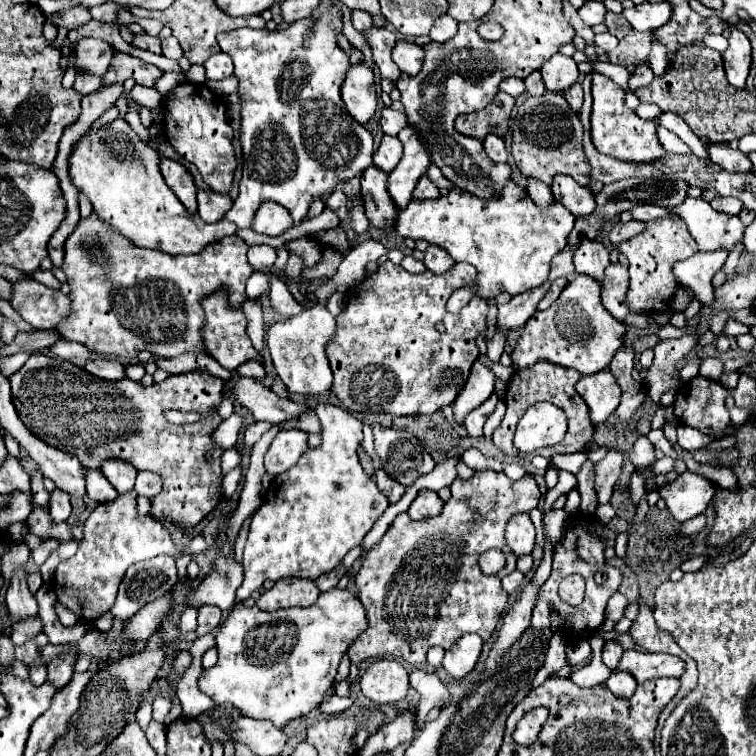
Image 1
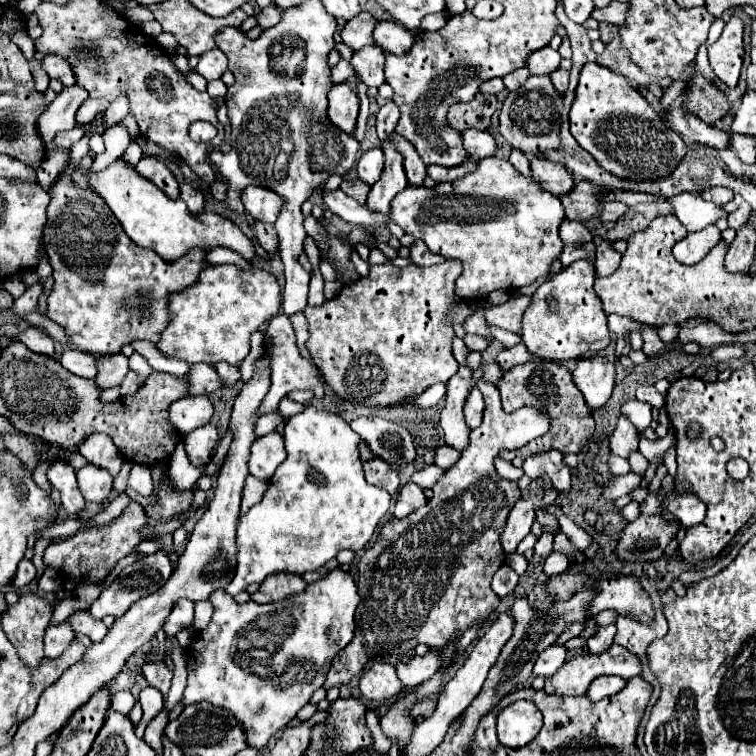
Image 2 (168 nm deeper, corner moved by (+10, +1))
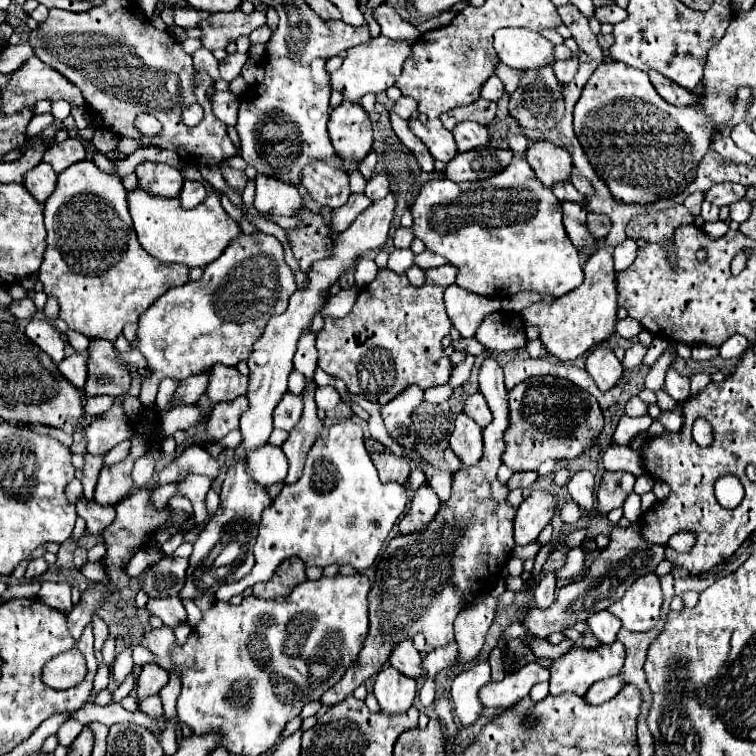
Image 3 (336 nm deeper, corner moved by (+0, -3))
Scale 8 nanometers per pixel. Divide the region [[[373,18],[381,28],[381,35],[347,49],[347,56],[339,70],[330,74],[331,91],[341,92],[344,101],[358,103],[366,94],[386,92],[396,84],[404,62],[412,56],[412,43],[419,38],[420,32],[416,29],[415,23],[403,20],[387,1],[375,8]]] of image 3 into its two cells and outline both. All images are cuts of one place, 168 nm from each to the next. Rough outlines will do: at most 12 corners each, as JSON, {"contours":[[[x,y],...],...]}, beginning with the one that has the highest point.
{"contours":[[[383,2],[373,12],[380,34],[415,42],[420,32]],[[372,37],[347,49],[331,91],[358,103],[397,83],[412,42]]]}

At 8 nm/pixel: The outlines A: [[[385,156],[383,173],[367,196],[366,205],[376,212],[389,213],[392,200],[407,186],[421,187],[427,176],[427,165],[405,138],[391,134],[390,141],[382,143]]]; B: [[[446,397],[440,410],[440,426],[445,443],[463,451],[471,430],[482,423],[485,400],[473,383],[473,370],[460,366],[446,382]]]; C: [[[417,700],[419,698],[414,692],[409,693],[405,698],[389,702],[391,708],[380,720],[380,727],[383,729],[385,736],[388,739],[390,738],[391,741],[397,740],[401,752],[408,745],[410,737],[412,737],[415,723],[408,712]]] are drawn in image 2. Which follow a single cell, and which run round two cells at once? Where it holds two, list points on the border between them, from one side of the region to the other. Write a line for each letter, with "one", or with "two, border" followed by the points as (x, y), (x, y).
A: two, border (390, 141), (402, 155), (404, 174), (408, 184)
B: two, border (474, 385), (470, 389), (463, 407), (463, 419), (471, 429)
C: one

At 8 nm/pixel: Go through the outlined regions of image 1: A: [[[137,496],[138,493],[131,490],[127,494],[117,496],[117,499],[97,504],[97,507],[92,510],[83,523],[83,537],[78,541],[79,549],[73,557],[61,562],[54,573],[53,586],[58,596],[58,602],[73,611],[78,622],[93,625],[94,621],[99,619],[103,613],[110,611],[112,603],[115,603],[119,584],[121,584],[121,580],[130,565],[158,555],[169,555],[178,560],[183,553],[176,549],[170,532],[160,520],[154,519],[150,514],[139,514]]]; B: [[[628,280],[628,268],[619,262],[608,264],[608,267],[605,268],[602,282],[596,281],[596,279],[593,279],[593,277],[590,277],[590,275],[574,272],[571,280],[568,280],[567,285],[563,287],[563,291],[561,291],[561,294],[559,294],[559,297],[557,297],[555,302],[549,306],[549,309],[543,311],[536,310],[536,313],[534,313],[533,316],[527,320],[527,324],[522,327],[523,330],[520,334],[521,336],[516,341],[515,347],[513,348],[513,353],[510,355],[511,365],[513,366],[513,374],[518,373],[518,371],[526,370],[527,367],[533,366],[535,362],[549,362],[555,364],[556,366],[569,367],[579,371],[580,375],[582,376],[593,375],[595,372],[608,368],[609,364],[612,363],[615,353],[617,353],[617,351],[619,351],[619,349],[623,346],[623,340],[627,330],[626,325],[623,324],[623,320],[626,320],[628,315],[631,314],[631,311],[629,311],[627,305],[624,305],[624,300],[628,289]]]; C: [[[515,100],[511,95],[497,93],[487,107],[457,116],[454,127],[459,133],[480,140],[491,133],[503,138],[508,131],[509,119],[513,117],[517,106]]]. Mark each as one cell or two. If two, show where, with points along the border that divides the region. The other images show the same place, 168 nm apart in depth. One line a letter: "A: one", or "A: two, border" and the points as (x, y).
A: one
B: two, border (600, 282), (600, 301), (602, 305), (614, 318), (622, 322)
C: one

